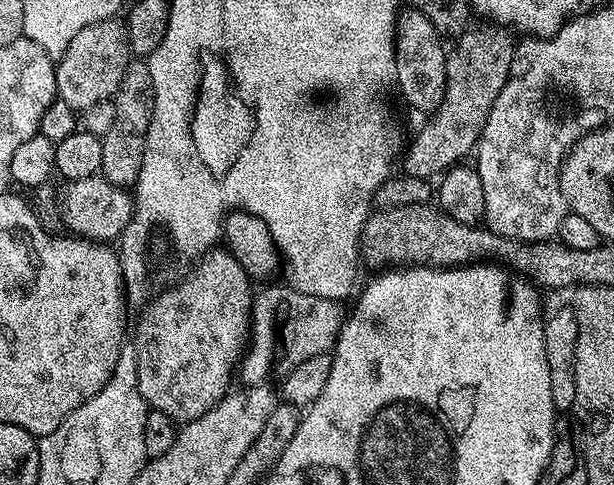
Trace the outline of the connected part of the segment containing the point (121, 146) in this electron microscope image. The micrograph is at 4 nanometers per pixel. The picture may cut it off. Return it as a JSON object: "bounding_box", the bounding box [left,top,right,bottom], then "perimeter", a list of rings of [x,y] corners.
{"bounding_box":[101,60,154,187],"perimeter":[[[131,60],[127,64],[120,86],[112,101],[115,104],[116,118],[112,128],[102,136],[103,151],[101,153],[102,177],[117,186],[133,187],[140,176],[140,164],[144,164],[144,148],[146,133],[150,127],[150,117],[154,111],[154,93],[152,92],[152,72],[149,61]]]}

